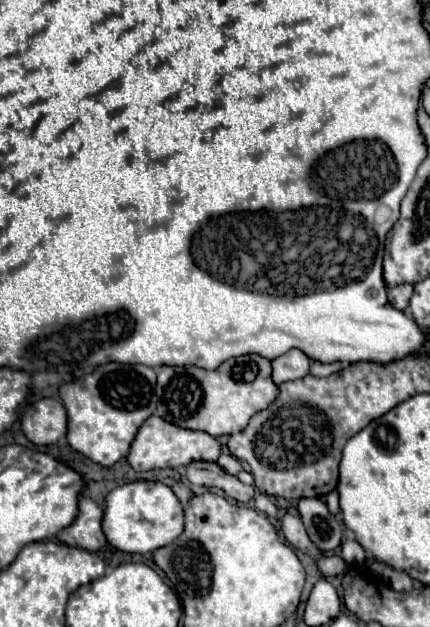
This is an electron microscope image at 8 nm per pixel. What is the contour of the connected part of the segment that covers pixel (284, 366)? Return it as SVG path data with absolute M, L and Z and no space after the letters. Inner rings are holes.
M290 350L272 360L272 380L276 384L304 378L310 370L310 358L302 350Z

